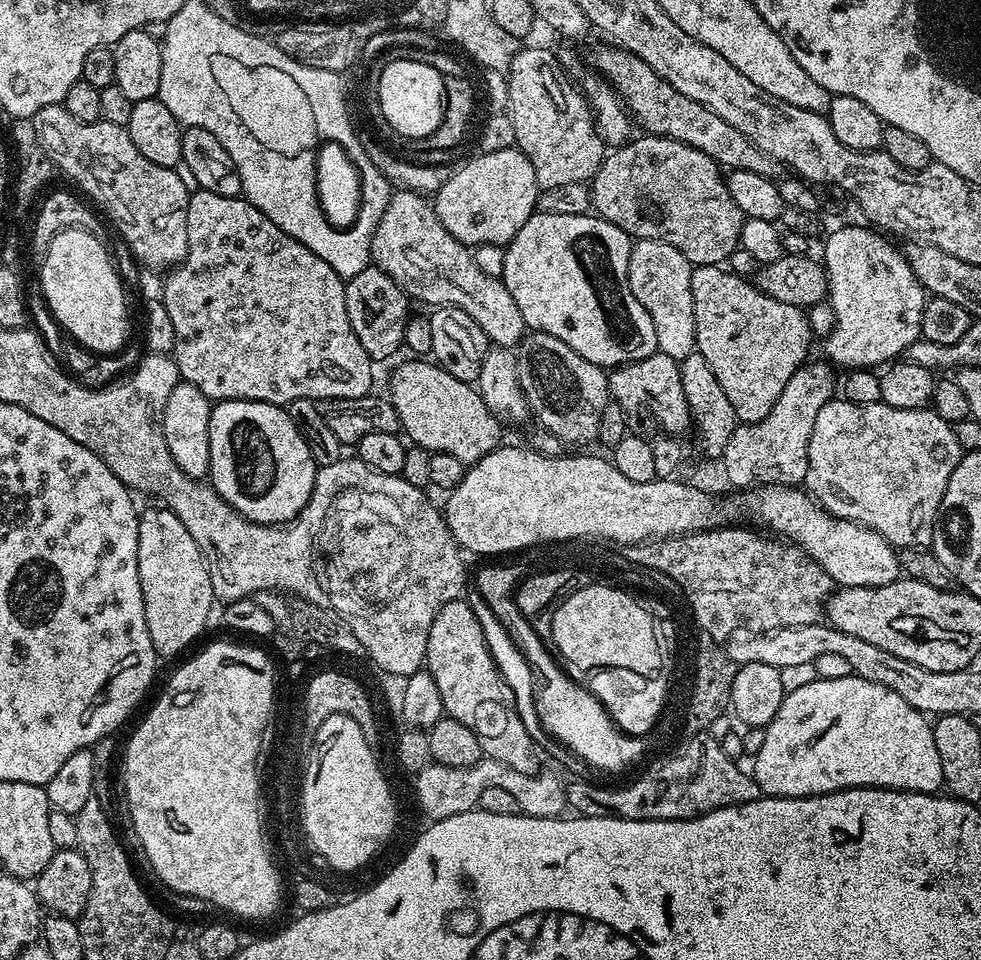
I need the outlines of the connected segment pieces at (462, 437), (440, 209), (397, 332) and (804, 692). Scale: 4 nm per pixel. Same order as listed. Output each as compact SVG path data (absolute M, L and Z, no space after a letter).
M408 358L405 364L400 364L392 372L392 392L390 399L394 410L398 410L400 427L403 435L417 448L425 448L427 452L454 454L458 462L466 466L477 464L486 454L501 447L501 421L488 408L479 392L469 381L454 378L445 368L424 358Z
M512 147L497 152L481 151L473 160L468 160L452 177L445 179L440 188L434 192L434 207L442 226L458 238L458 242L469 246L477 244L503 244L508 245L526 226L538 208L538 189L534 178L534 166L530 166L530 158L522 154L517 147Z
M370 266L345 283L344 293L350 326L354 326L354 334L358 334L358 342L362 342L362 350L366 350L370 359L380 362L396 351L401 351L410 315L410 298L400 289L398 282L394 282L394 278L390 278L390 274L386 274L381 268Z
M850 675L846 678L817 678L809 685L801 686L798 690L785 695L778 714L764 728L766 739L762 741L762 750L751 761L751 775L756 777L756 784L765 796L785 796L786 798L802 798L803 796L821 796L827 792L837 792L843 788L893 788L903 792L931 792L939 793L944 788L942 778L942 761L938 759L938 746L934 746L934 734L929 717L896 694L894 690L879 685L878 682L864 681L863 678Z

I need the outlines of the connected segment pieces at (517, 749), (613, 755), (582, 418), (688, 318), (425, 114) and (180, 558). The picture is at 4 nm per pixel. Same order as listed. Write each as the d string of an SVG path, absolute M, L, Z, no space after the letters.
M467 599L451 600L438 610L434 626L430 626L424 662L426 671L438 685L438 694L442 694L445 713L474 730L481 753L487 759L502 762L519 772L537 771L537 746L526 726L522 726L522 718L518 718L514 694L510 686L506 686L486 646L482 626L478 626L478 618L474 618L474 610L470 610Z
M485 563L485 568L476 572L474 590L482 594L486 606L494 610L494 618L506 626L506 634L520 648L520 652L527 658L529 664L538 673L539 679L549 688L548 696L556 703L556 708L543 713L544 728L556 740L561 740L568 749L586 761L589 766L605 768L608 772L620 772L627 764L632 764L644 752L645 741L639 736L628 735L609 716L605 705L597 700L591 691L582 683L575 684L573 677L563 667L558 666L553 653L548 652L542 644L538 634L518 608L515 601L515 588L512 587L514 572L507 568L501 569L497 564Z
M529 331L514 349L517 376L528 400L531 415L541 429L552 432L565 445L584 444L596 440L602 410L610 402L609 373L594 362L586 362L582 354L570 350L566 342L558 342L545 332Z
M636 240L630 254L628 281L630 294L642 302L650 322L654 322L654 334L658 334L658 351L675 360L684 360L696 351L696 327L694 326L694 294L690 294L690 278L694 265L674 246L661 240Z
M394 61L386 66L378 82L377 98L389 129L408 142L438 130L444 114L444 79L438 70L422 62Z
M155 506L139 513L138 522L138 578L142 586L142 598L146 610L146 630L150 630L150 642L157 657L176 656L183 648L188 648L204 632L208 615L212 612L214 597L208 562L200 552L200 547L190 538L190 530L168 508Z

